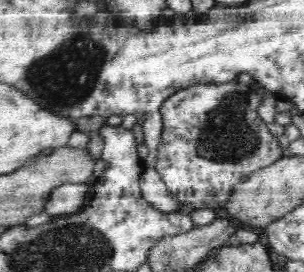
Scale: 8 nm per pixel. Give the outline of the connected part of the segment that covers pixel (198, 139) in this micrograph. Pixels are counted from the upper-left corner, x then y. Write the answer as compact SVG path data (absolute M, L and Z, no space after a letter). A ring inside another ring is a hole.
M202 84L190 86L174 93L161 106L162 139L158 149L158 160L155 170L170 191L172 198L181 204L189 204L196 209L217 209L222 202L230 198L230 190L239 180L254 174L255 171L268 167L286 156L285 150L279 145L268 129L267 123L260 119L258 106L264 97L260 96L250 84L247 86L232 86Z

